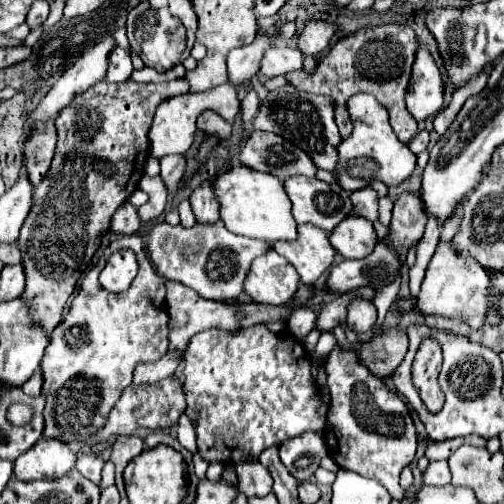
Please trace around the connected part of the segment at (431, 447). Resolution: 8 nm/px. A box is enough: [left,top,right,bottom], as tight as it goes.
[426,435,486,461]

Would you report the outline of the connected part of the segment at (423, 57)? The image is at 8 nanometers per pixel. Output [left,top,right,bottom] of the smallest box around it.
[406,45,444,121]

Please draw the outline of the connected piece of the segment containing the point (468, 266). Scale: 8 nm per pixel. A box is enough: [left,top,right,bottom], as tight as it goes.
[418,207,490,327]

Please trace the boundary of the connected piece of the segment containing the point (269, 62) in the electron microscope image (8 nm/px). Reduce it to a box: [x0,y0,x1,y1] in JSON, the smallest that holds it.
[260,47,304,79]

